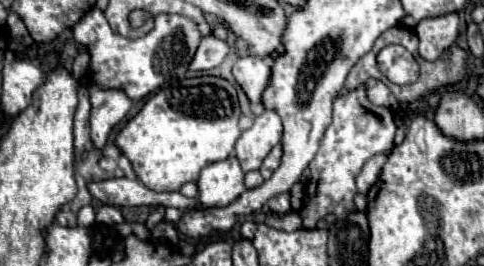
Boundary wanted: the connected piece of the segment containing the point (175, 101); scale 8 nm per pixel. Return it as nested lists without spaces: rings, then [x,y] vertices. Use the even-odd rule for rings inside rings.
[[[214,76],[172,80],[150,96],[144,108],[120,130],[116,146],[128,156],[136,176],[148,188],[174,192],[186,182],[196,182],[204,166],[232,156],[240,136],[238,118],[238,96],[228,80]]]

